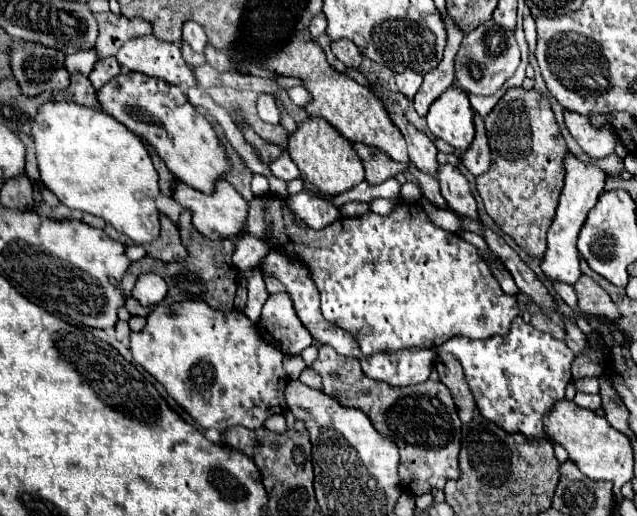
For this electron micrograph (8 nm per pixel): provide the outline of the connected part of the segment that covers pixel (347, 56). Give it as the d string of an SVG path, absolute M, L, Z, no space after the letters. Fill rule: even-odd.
M345 38L335 40L333 42L333 52L345 66L355 66L357 68L361 64L361 52L351 40L345 40Z

